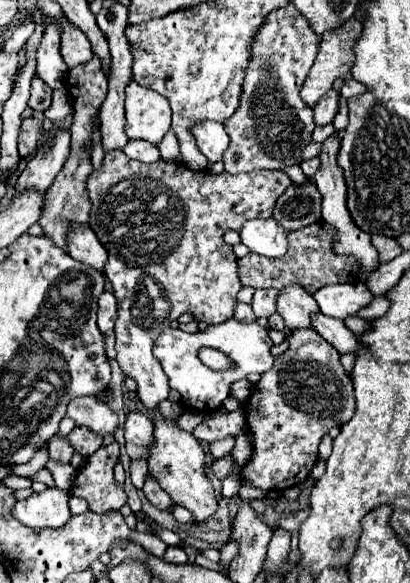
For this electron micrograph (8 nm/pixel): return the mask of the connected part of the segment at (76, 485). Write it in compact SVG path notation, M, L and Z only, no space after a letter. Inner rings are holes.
M103 445L95 455L89 455L77 469L69 495L89 503L89 511L107 513L119 511L127 503L127 493L113 477L113 467L119 463L119 445Z

